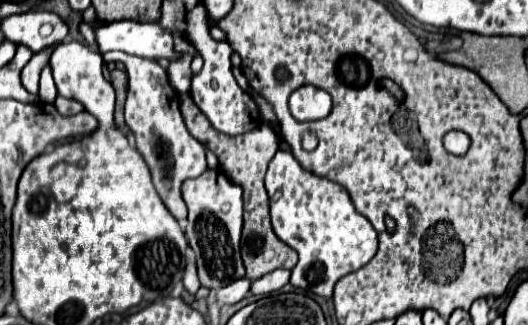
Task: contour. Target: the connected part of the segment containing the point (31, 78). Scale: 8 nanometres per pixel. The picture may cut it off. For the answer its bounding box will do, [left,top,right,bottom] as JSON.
[21,46,56,94]

